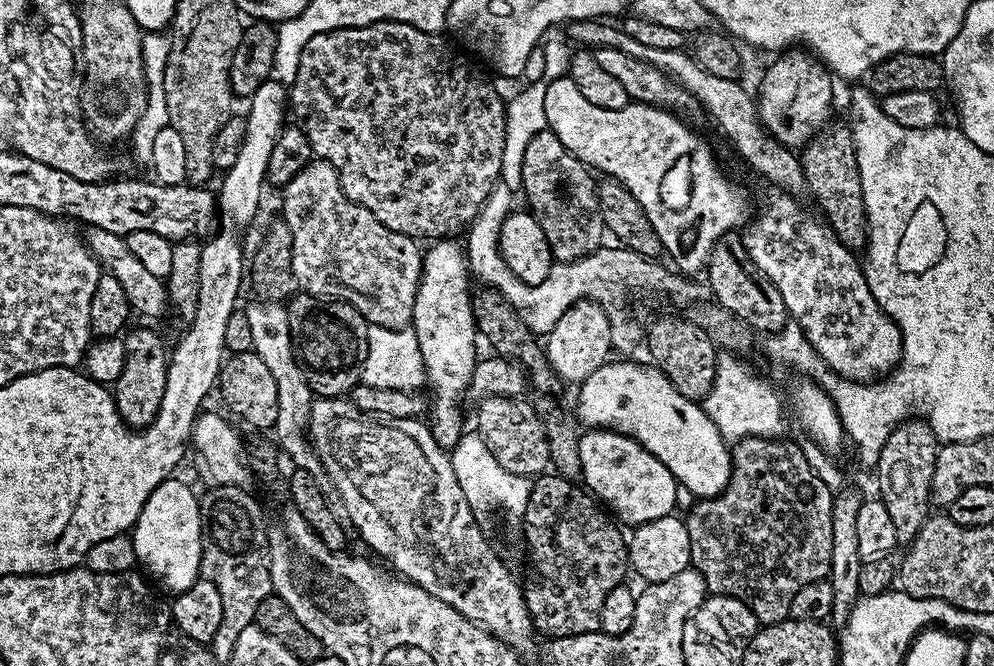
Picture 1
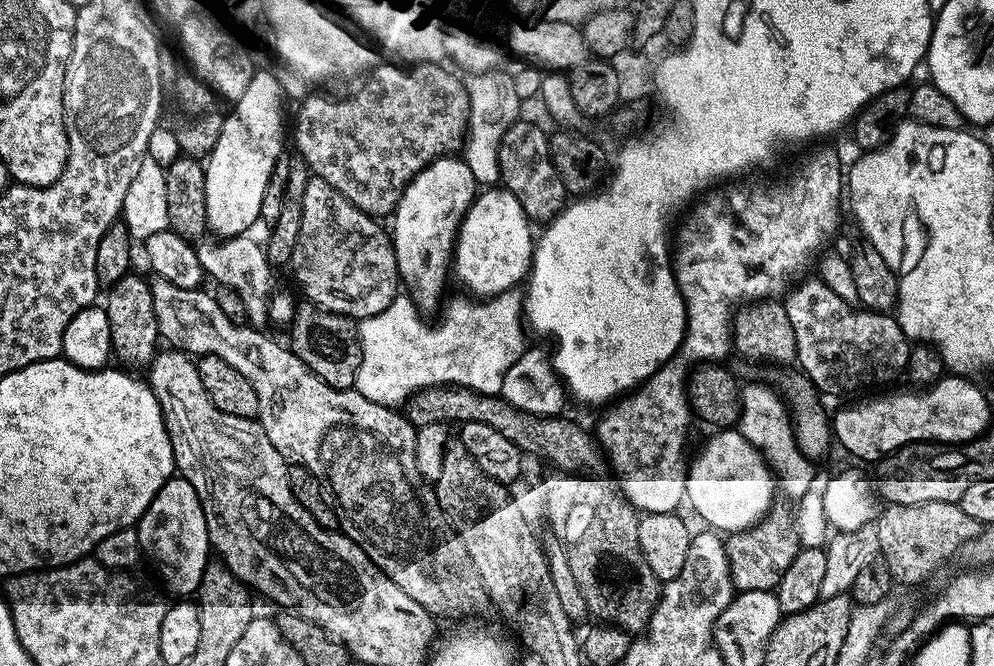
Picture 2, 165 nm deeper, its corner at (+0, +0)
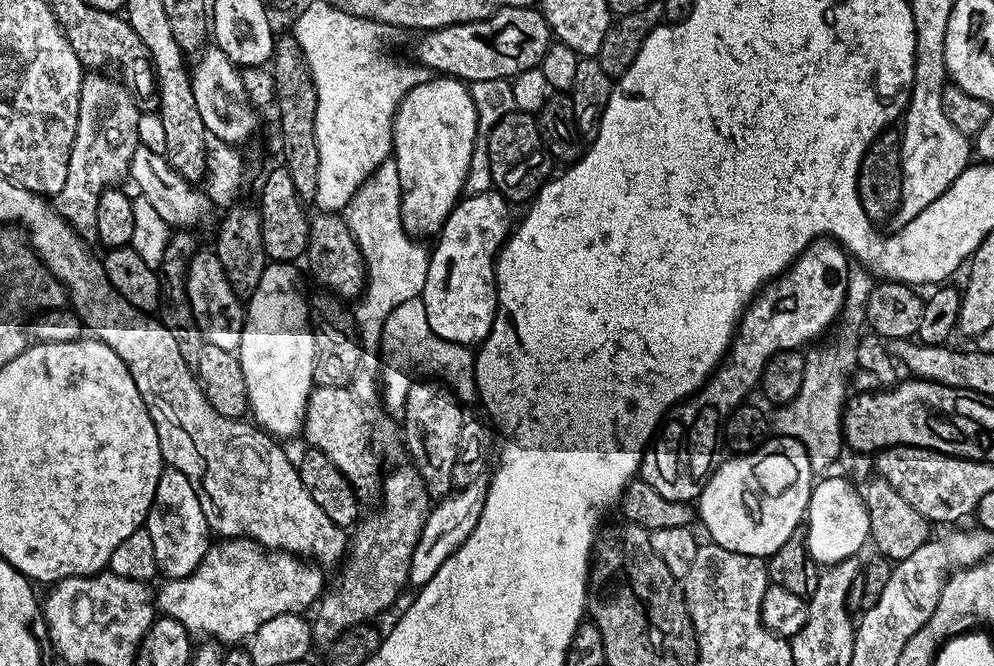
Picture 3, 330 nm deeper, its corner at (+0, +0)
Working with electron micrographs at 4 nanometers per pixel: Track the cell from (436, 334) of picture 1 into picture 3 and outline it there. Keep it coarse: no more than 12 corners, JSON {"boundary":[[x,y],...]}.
{"boundary":[[430,78],[392,123],[400,221],[432,238],[477,139],[465,81]]}

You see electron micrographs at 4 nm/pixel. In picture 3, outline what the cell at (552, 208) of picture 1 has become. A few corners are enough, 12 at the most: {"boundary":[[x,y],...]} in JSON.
{"boundary":[[535,115],[486,133],[492,188],[531,201],[554,167]]}

